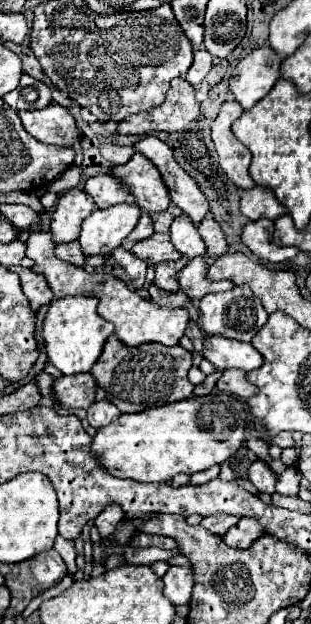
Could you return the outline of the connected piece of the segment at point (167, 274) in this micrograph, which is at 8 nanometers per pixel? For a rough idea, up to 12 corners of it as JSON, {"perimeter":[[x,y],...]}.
{"perimeter":[[189,260],[155,266],[153,284],[165,292],[177,292],[177,272]]}

